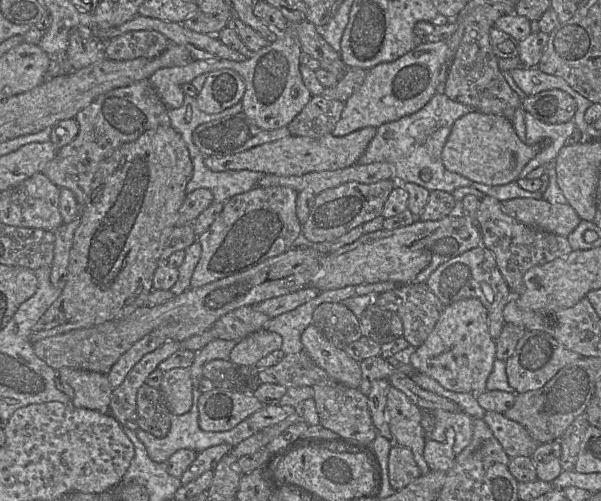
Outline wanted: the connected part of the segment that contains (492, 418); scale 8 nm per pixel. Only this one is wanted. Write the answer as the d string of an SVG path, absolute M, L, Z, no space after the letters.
M486 411L483 420L510 458L532 457L535 450L541 445L532 438L526 428L508 419L502 413Z

